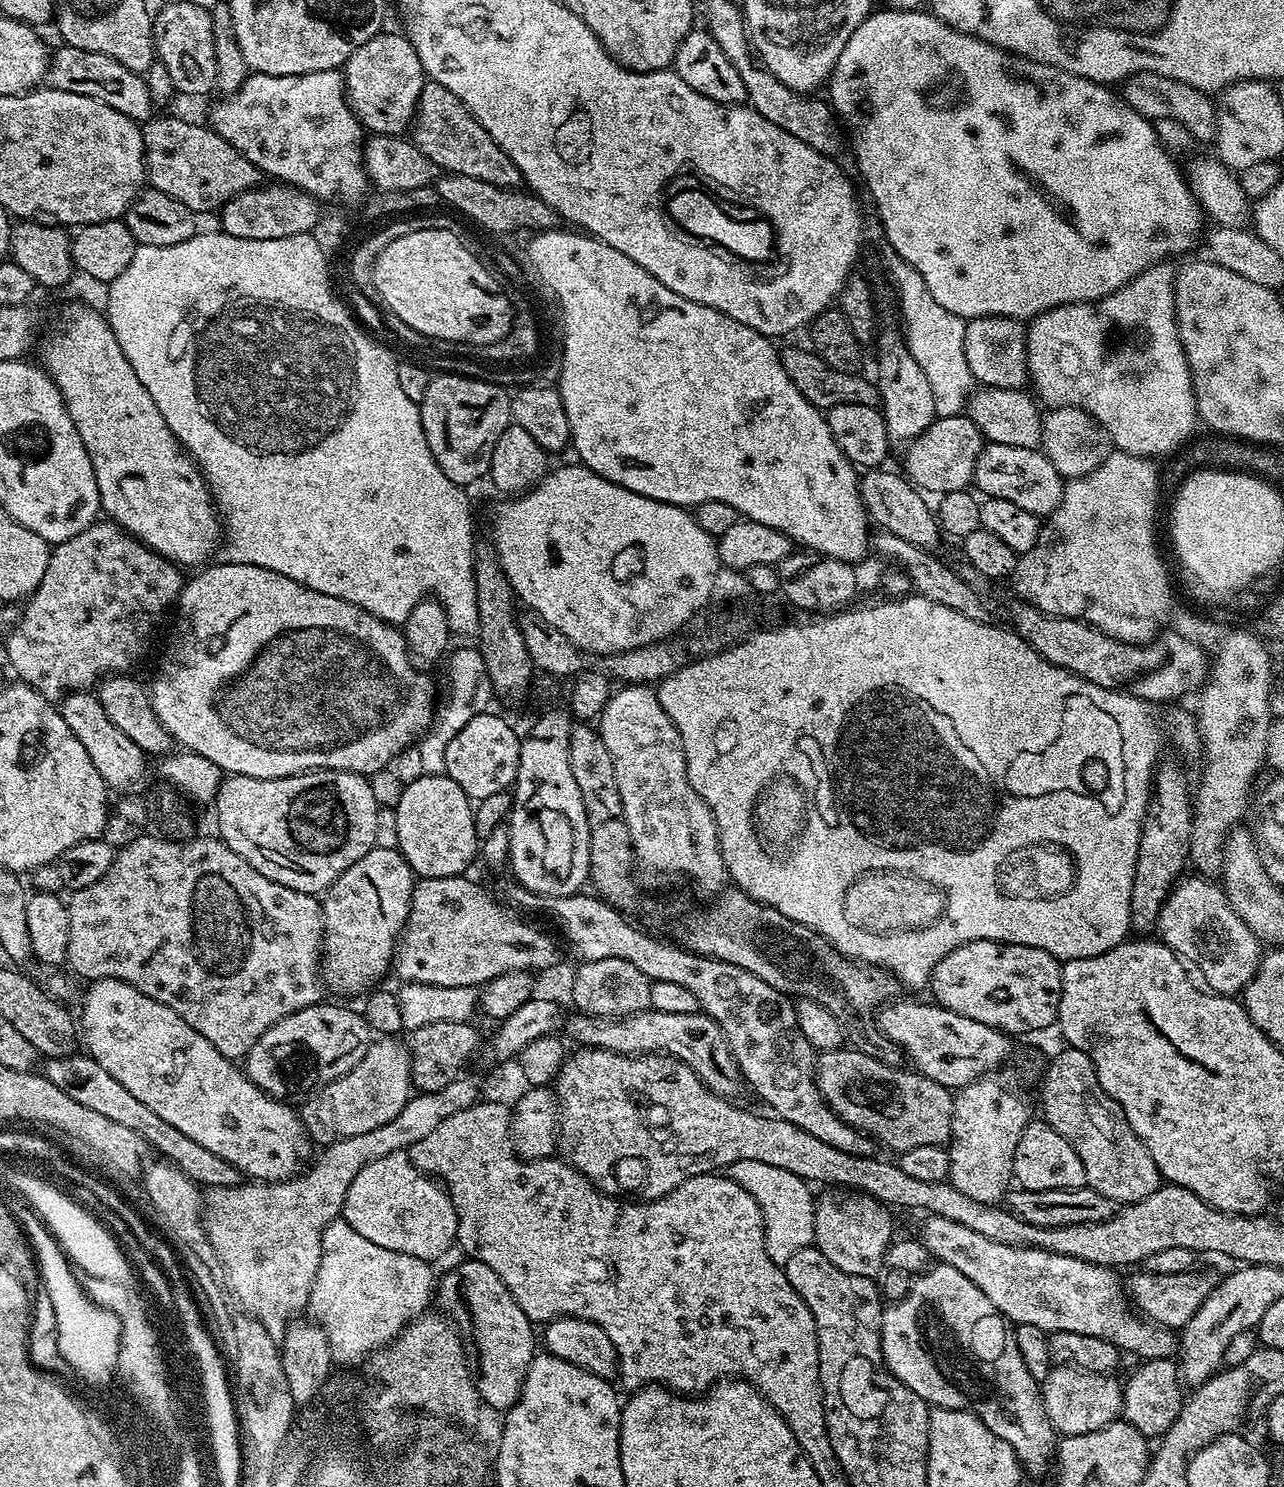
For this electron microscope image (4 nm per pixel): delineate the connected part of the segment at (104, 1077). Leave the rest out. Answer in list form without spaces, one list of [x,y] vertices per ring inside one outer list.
[[[87,1054],[53,1056],[45,1064],[48,1065],[42,1068],[42,1074],[47,1080],[54,1082],[54,1086],[58,1086],[62,1094],[74,1098],[74,1102],[95,1110],[97,1114],[110,1118],[110,1122],[118,1122],[118,1126],[127,1126],[130,1130],[134,1130],[134,1134],[141,1136],[149,1149],[157,1148],[167,1163],[181,1168],[194,1183],[205,1189],[226,1188],[241,1183],[242,1177],[236,1169],[230,1167],[222,1158],[218,1158],[218,1154],[210,1154],[206,1146],[198,1146],[194,1138],[182,1134],[182,1130],[170,1126],[170,1122],[162,1122],[162,1118],[154,1114],[150,1106],[138,1102],[138,1098],[134,1098],[134,1094],[130,1094],[130,1090],[126,1090],[126,1086],[116,1081],[107,1070],[102,1070],[102,1066],[98,1066],[98,1062],[94,1062],[92,1056]]]

